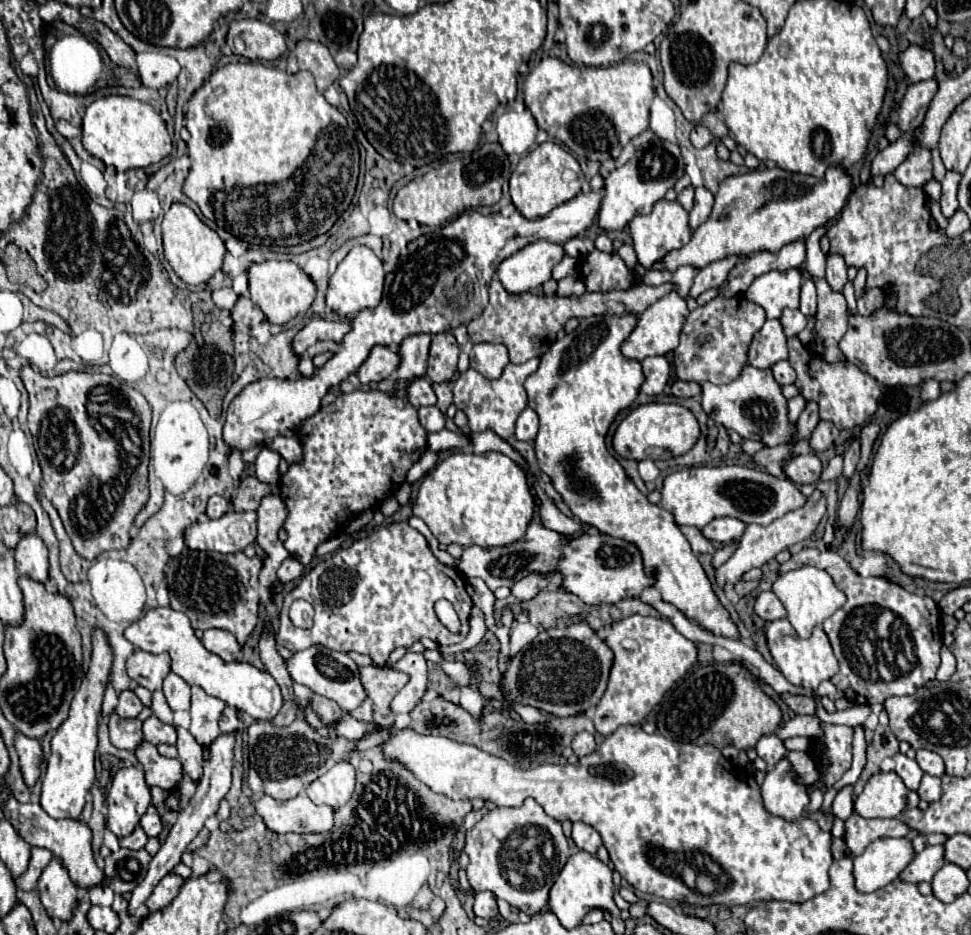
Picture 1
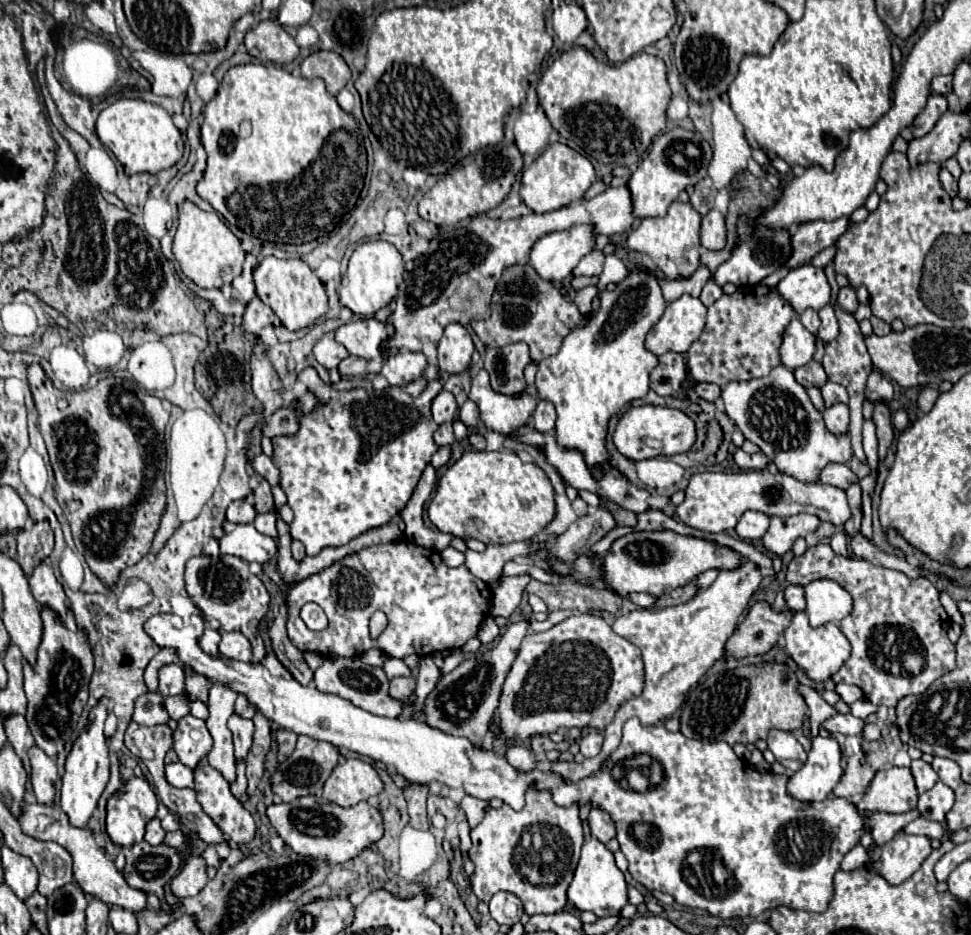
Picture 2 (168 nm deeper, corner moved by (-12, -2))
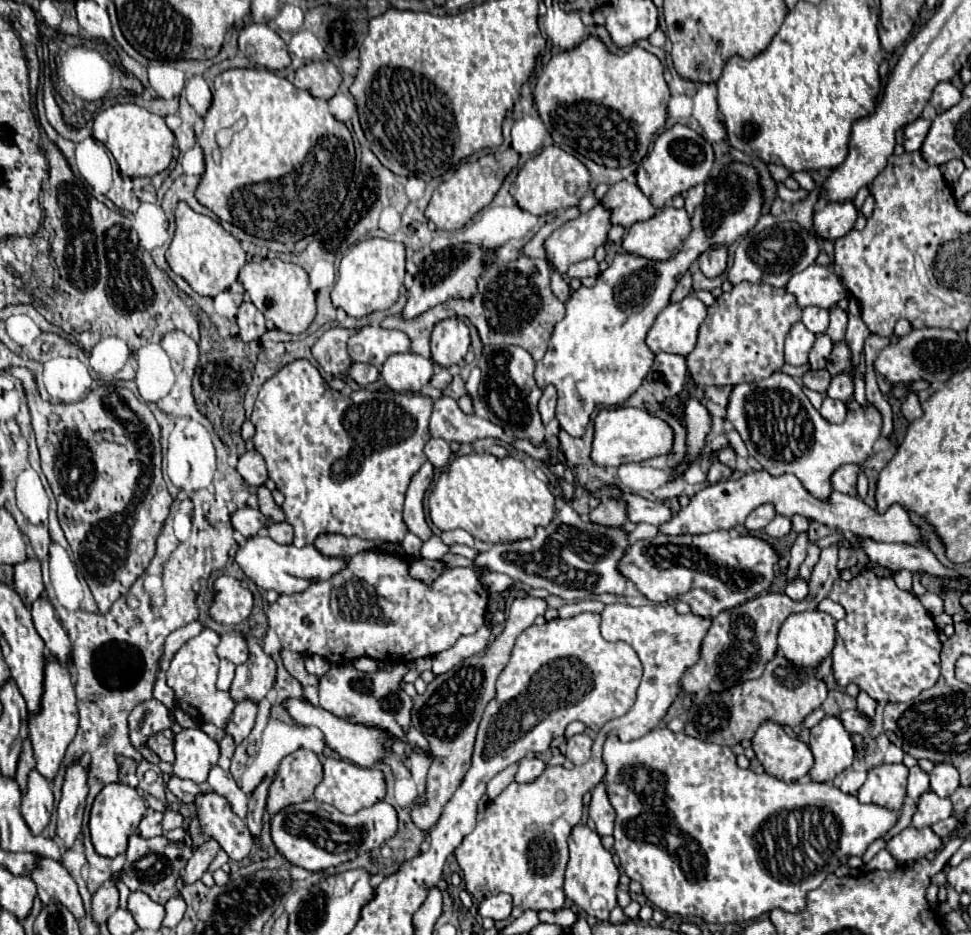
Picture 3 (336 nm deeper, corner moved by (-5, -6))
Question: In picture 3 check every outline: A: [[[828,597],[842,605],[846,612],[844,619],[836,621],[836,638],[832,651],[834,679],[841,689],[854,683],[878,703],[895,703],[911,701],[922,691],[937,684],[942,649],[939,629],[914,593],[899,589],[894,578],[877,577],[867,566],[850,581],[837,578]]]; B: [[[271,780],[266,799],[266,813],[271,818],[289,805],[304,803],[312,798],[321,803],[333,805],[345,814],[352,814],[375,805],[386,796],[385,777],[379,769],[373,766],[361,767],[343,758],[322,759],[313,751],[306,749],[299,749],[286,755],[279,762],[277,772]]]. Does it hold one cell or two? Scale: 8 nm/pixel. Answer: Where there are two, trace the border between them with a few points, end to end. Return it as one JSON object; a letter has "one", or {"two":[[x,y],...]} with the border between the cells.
{"A":"one","B":{"two":[[322,759],[323,776],[314,788],[313,797]]}}

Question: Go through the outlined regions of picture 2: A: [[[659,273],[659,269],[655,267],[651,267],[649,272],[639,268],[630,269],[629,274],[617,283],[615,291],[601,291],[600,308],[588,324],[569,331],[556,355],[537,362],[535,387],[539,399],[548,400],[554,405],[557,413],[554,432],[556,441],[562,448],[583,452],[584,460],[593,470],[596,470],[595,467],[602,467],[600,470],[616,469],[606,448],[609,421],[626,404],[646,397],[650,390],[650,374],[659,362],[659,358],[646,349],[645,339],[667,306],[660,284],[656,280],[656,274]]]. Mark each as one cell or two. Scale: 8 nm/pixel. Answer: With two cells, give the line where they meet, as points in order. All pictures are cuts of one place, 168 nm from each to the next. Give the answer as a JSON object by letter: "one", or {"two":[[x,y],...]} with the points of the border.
{"A":"one"}

